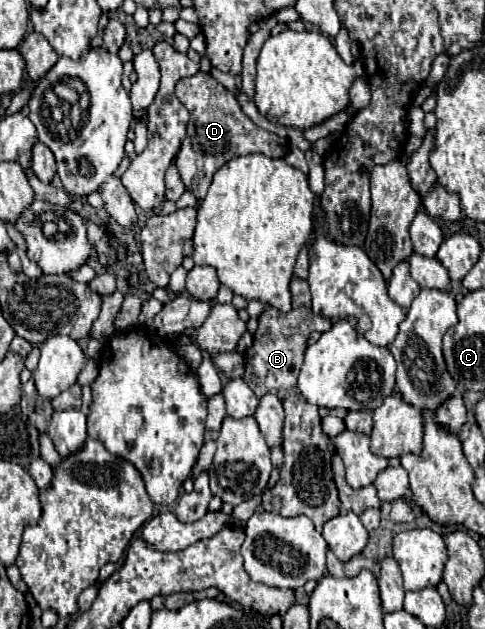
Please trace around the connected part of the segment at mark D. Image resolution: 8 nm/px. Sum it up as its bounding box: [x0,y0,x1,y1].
[176,74,290,200]

